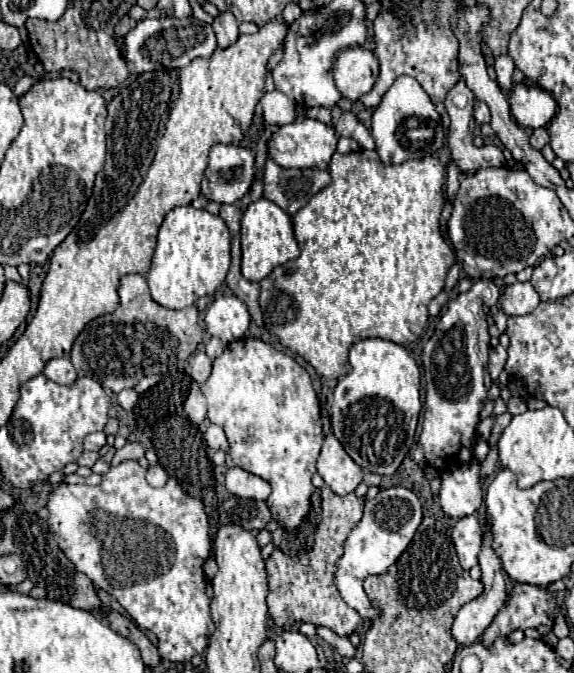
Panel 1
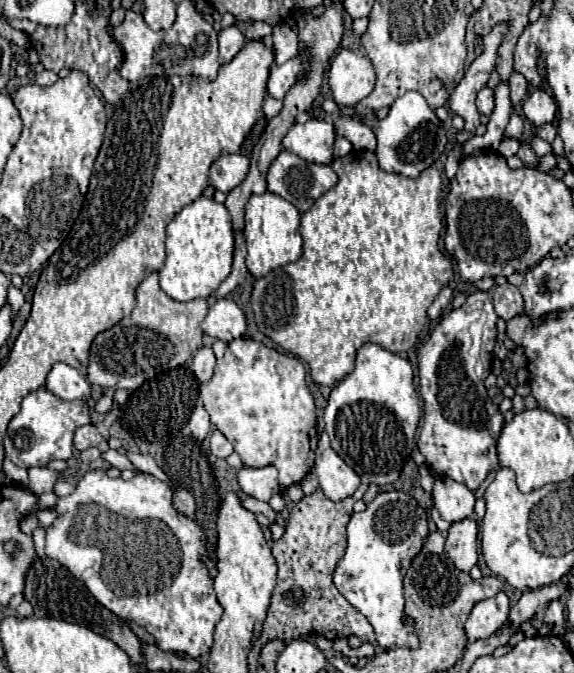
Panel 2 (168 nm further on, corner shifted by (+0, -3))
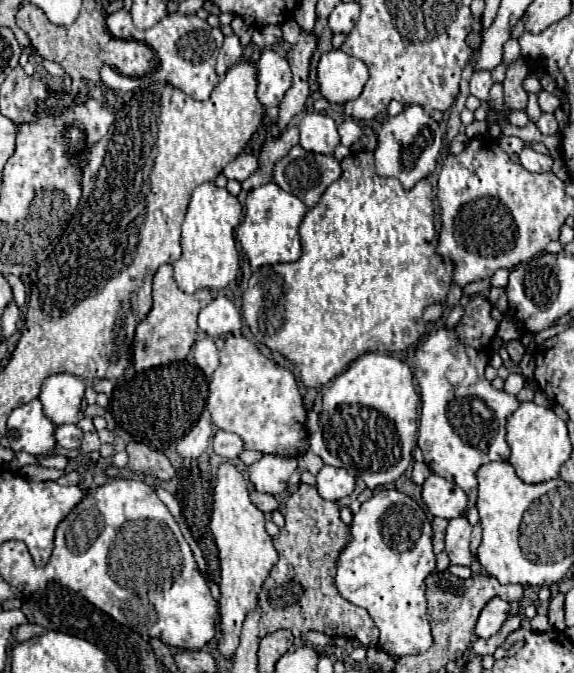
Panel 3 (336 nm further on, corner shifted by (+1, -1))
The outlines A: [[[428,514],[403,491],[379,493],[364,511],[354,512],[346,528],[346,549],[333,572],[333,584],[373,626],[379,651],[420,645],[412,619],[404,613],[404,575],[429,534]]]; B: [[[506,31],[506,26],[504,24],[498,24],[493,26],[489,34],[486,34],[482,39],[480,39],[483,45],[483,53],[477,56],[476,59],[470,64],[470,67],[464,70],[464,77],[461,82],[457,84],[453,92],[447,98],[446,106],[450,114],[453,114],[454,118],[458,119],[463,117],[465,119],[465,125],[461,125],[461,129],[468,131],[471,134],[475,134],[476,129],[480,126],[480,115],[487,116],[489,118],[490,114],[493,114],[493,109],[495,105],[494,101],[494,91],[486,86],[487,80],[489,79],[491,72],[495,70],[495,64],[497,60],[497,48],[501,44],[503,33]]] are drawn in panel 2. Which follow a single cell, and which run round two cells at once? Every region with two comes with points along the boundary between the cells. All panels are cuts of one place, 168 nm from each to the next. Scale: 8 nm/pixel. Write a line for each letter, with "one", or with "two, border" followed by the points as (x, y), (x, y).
A: one
B: two, border (486, 86), (475, 97), (475, 108), (480, 114)

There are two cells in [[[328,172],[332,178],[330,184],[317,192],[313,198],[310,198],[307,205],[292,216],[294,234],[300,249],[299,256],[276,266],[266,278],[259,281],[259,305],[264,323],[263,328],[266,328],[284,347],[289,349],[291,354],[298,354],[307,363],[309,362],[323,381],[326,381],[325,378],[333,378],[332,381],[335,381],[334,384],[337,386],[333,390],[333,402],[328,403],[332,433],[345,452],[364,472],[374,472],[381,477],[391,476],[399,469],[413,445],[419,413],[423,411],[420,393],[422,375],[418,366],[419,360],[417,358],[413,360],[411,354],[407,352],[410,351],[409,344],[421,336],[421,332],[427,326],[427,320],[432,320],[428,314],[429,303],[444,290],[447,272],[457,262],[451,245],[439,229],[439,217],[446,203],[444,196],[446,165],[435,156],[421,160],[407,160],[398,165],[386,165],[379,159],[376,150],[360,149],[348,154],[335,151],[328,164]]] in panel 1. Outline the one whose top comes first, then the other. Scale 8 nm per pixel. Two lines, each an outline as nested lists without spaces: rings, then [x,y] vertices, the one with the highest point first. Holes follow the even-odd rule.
[[[360,149],[348,154],[340,154],[340,152],[335,151],[328,164],[328,172],[332,178],[330,184],[317,192],[313,198],[310,198],[307,205],[303,206],[301,210],[292,216],[294,234],[300,249],[299,256],[276,266],[266,278],[259,281],[259,305],[264,323],[263,328],[266,328],[284,347],[289,349],[291,354],[298,354],[307,363],[309,362],[323,381],[326,381],[325,378],[333,378],[332,381],[335,381],[340,376],[351,372],[352,367],[348,355],[354,343],[360,339],[369,337],[381,338],[395,342],[399,346],[411,347],[409,344],[415,342],[421,336],[421,332],[425,330],[427,320],[432,320],[428,314],[429,303],[437,294],[444,290],[447,272],[457,261],[446,236],[439,229],[439,217],[441,216],[443,205],[446,203],[446,197],[444,196],[446,165],[440,162],[437,157],[407,160],[398,165],[386,165],[379,159],[376,150]]]
[[[381,338],[356,341],[348,355],[352,370],[335,380],[337,386],[333,390],[333,402],[328,403],[331,431],[337,441],[364,472],[374,472],[381,477],[391,476],[401,466],[413,445],[419,413],[423,411],[419,360],[413,360],[407,351],[409,348]]]

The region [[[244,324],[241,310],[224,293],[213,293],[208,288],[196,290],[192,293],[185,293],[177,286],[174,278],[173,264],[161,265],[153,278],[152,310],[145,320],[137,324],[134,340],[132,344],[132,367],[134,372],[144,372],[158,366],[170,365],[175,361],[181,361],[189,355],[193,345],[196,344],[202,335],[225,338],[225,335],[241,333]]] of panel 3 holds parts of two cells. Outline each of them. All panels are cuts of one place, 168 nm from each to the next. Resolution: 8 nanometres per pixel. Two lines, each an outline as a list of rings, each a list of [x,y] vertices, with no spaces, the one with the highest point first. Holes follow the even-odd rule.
[[[173,264],[161,265],[153,278],[152,310],[145,320],[137,324],[132,344],[132,367],[134,372],[144,372],[158,366],[170,365],[189,355],[201,336],[197,317],[200,311],[213,301],[215,293],[203,288],[185,293],[177,286]]]
[[[220,292],[200,311],[197,323],[202,335],[225,338],[225,335],[241,333],[244,320],[240,308]]]

